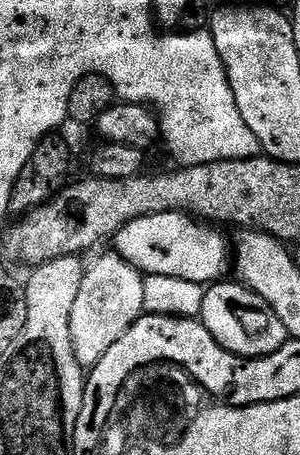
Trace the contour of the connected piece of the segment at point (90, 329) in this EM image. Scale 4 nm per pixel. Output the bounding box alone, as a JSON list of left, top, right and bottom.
[72,256,144,367]

